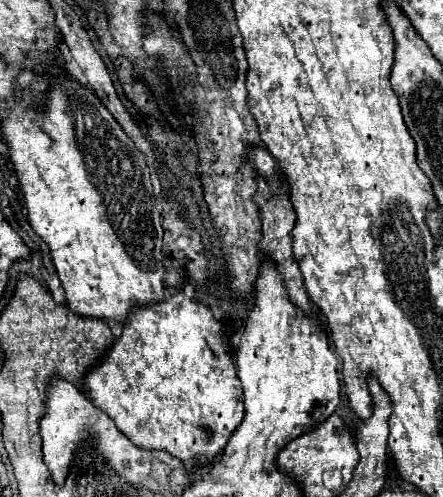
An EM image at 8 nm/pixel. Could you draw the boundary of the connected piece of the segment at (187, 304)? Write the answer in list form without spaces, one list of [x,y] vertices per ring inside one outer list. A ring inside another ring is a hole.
[[[183,293],[159,303],[135,305],[127,315],[121,337],[83,375],[83,389],[91,403],[105,411],[137,447],[167,451],[183,459],[185,467],[193,467],[195,459],[199,459],[199,465],[207,465],[225,449],[227,439],[243,419],[241,381],[223,333],[223,321],[215,319],[207,305],[187,299]],[[205,425],[211,427],[211,437],[203,433],[201,427]]]

